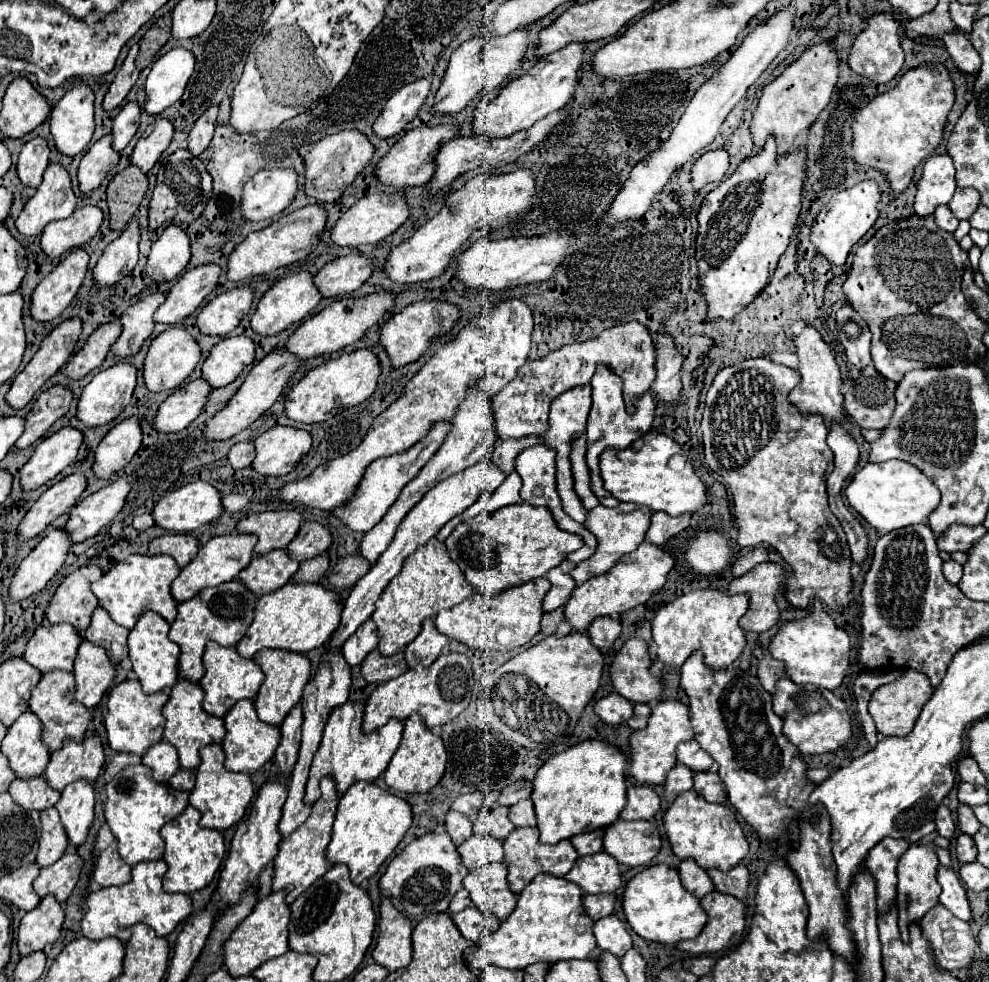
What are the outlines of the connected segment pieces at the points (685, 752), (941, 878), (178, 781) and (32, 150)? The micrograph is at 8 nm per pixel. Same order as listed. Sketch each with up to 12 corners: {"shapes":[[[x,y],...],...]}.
{"shapes":[[[696,741],[678,745],[678,761],[708,771],[712,757]],[[938,867],[940,903],[970,921],[966,889],[952,869]],[[180,769],[168,781],[174,789],[190,791],[194,769]],[[30,139],[18,157],[18,177],[38,187],[50,161],[48,141]]]}

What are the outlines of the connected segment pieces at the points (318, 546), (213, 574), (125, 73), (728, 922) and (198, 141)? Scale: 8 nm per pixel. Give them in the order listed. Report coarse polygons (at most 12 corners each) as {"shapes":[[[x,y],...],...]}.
{"shapes":[[[318,521],[304,523],[288,553],[310,559],[332,545],[332,533]],[[256,535],[212,537],[174,579],[174,599],[236,579]],[[138,43],[130,47],[122,69],[104,97],[104,109],[122,105],[140,69],[134,63]],[[720,891],[700,899],[708,923],[688,953],[716,953],[740,943],[746,903]],[[208,107],[188,135],[198,157],[212,141],[218,107]]]}

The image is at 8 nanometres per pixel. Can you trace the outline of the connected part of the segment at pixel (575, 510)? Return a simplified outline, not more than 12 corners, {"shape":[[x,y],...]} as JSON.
{"shape":[[590,385],[574,387],[550,407],[544,443],[556,451],[558,495],[574,521],[588,511],[574,495],[570,447],[584,433]]}

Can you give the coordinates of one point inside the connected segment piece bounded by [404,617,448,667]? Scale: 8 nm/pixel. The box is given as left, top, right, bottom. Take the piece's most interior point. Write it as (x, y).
(425, 649)

